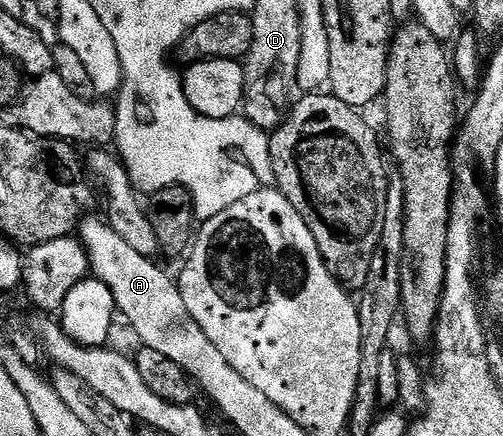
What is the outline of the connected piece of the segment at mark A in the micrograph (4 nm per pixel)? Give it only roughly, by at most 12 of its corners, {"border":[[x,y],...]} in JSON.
{"border":[[102,218],[77,233],[92,276],[146,348],[223,408],[260,396],[217,351],[178,284]]}

